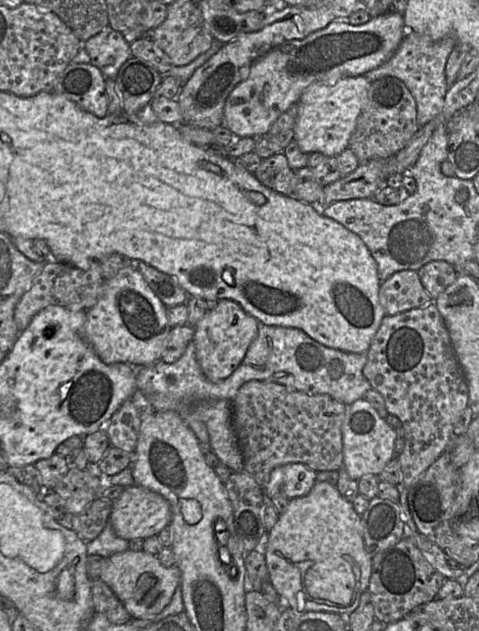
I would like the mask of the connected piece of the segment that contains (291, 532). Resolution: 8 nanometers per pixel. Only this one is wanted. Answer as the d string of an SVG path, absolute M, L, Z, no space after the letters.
M316 482L309 494L302 497L290 499L284 513L280 514L277 523L267 533L263 542L263 553L269 573L269 582L273 585L279 595L281 608L289 607L299 613L310 611L334 612L337 614L351 614L359 605L361 595L367 590L372 572L372 556L365 549L363 540L362 517L353 508L350 501L345 500L339 493L336 485L328 482Z

